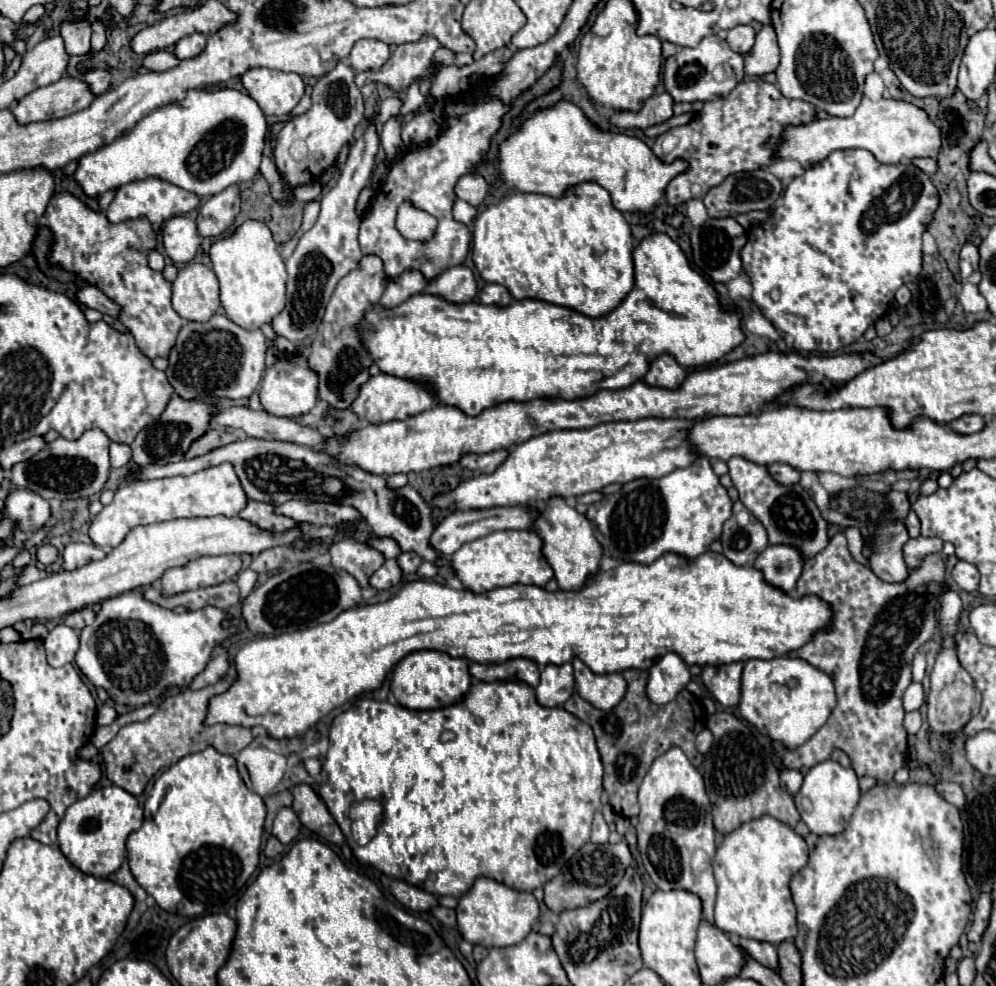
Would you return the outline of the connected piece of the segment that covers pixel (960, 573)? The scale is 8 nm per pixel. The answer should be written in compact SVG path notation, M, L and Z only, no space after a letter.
M957 561L957 565L951 569L951 577L965 591L973 593L979 589L979 571L967 561Z

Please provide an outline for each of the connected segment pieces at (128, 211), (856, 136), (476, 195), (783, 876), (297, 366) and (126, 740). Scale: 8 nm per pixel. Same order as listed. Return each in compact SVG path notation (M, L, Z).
M147 177L143 181L131 181L127 185L121 185L117 189L113 203L107 209L107 217L109 217L109 221L119 223L119 221L137 219L141 215L147 215L147 219L153 223L153 229L159 229L163 221L167 221L175 215L185 215L185 213L197 209L197 205L199 205L199 197L195 193L179 189L177 185L161 181L157 177Z
M863 97L861 105L851 117L829 117L799 127L787 127L777 155L781 159L795 159L803 167L809 167L823 161L831 151L859 147L871 151L879 163L895 165L915 157L935 157L941 149L941 139L941 129L935 125L935 121L913 103L897 99L871 101L869 97Z
M475 173L463 175L459 179L459 183L455 185L457 197L463 199L463 201L467 201L473 207L479 207L483 203L487 191L489 191L489 183L481 175L475 175Z
M769 815L757 817L727 833L713 859L717 879L715 925L729 935L767 941L771 945L795 939L797 921L789 881L807 865L807 859L809 849L805 839Z
M295 353L295 355L281 355L281 359L275 361L275 365L271 365L261 381L261 389L259 389L259 397L261 397L261 405L265 407L267 413L277 415L277 417L297 417L303 413L309 413L317 399L317 373L313 369L309 369L307 365L307 357L303 353Z
M223 679L205 689L181 689L179 693L167 695L161 703L161 709L151 715L147 721L135 721L119 729L115 739L99 749L103 757L105 775L117 787L139 797L149 783L149 779L163 769L169 769L181 757L203 751L205 747L215 747L219 753L235 755L253 741L253 733L247 727L239 725L205 725L209 699L225 693L231 687L231 679Z

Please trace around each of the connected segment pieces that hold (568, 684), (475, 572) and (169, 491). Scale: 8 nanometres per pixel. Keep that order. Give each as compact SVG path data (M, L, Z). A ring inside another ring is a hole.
M571 663L565 665L545 665L541 671L541 683L537 685L537 701L543 707L559 707L563 705L575 689L573 681L573 667Z
M535 529L527 531L495 531L475 541L465 543L453 553L451 565L461 583L473 593L485 593L509 585L539 585L545 587L553 579L553 569L543 555L543 539Z
M221 463L217 467L209 467L197 471L189 477L167 477L167 479L151 479L151 481L131 481L115 491L113 503L103 507L103 511L91 521L89 537L95 545L109 549L117 547L125 535L137 525L161 523L171 519L193 519L193 517L237 517L237 513L247 505L247 495L239 483L239 477L231 463Z

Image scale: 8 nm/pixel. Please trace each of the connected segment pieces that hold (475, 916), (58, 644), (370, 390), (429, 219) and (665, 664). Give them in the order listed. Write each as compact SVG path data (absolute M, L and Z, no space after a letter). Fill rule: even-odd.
M479 877L471 891L459 899L457 925L461 935L473 945L479 943L483 947L509 947L517 945L527 937L527 933L533 931L539 921L539 913L539 901L533 893L511 889L503 883L497 883L495 879Z
M59 623L49 631L43 643L45 643L49 665L63 667L67 663L73 663L75 659L75 653L79 649L79 633L67 627L65 623Z
M385 373L373 375L369 381L365 381L359 387L359 397L355 397L355 401L351 403L351 411L359 419L365 419L369 423L387 423L387 421L395 421L395 419L407 419L407 417L419 415L431 407L433 407L433 393L427 385L391 377Z
M403 201L403 205L400 205L397 213L397 229L405 239L429 241L436 227L437 220L433 216L416 209L409 201Z
M667 653L649 669L647 695L653 703L669 703L691 681L687 663L677 653Z

